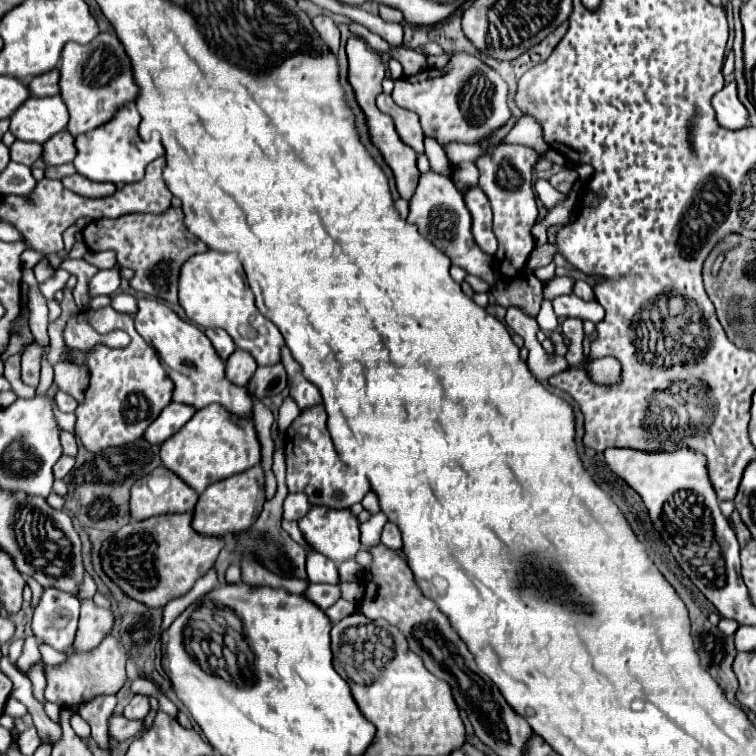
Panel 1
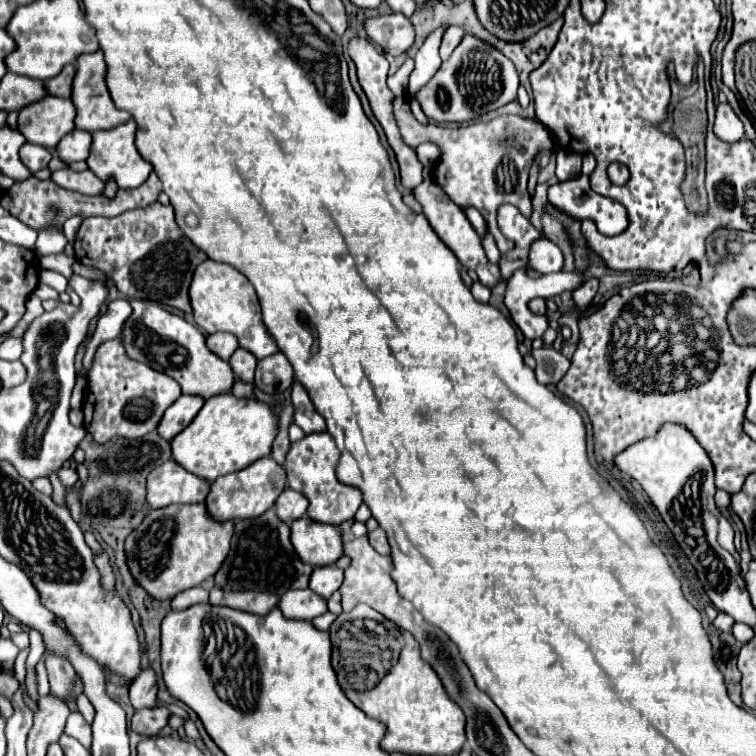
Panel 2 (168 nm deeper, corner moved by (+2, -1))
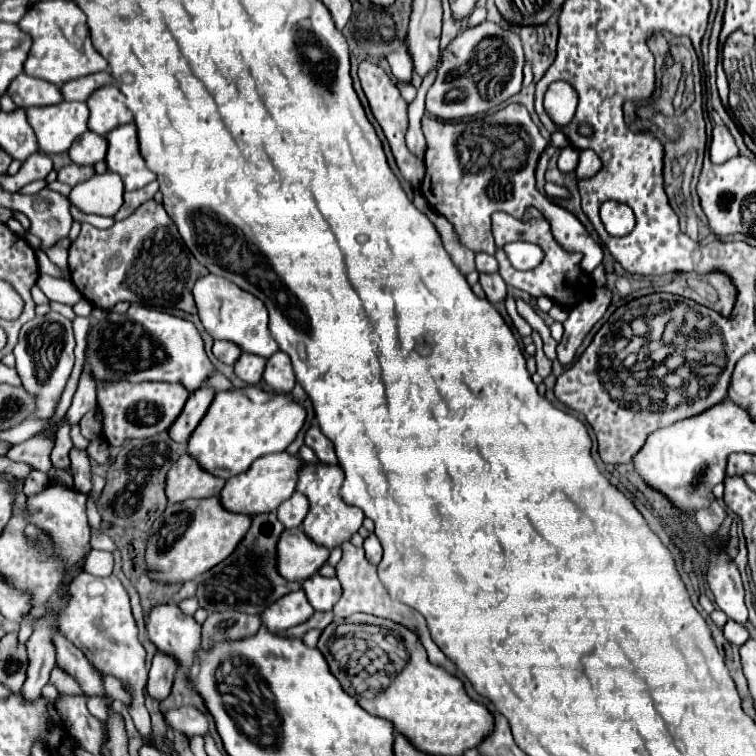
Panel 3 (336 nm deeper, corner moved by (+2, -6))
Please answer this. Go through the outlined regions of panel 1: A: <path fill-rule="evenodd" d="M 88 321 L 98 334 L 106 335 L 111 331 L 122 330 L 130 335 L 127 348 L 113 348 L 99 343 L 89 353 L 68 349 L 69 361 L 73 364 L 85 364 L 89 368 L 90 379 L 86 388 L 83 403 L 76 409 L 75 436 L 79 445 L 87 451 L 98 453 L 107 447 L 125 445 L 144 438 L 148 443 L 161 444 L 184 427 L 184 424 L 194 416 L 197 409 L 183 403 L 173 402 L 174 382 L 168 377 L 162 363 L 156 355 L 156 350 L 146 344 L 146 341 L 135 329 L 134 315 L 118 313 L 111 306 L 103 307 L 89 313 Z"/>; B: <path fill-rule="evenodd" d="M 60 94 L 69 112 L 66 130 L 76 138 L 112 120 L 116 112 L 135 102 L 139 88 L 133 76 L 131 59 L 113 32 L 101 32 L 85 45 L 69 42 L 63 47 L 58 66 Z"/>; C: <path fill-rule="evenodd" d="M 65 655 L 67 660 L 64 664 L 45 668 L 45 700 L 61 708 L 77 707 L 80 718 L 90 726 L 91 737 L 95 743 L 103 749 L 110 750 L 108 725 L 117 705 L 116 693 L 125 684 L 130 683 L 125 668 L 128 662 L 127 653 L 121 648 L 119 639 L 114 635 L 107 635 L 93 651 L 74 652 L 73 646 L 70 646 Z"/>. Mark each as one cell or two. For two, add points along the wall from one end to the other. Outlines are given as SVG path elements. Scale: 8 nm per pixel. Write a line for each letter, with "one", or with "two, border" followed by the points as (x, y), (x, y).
A: two, border (172, 402), (145, 429), (143, 437)
B: one
C: two, border (115, 694), (99, 694), (89, 698), (78, 708)

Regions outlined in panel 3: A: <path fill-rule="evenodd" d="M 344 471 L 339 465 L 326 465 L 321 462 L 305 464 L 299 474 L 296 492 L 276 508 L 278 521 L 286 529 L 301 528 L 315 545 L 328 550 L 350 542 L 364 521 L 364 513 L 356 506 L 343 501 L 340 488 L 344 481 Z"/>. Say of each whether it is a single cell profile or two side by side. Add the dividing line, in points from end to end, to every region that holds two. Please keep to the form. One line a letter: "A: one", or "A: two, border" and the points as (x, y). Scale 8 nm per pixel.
A: two, border (296, 492), (300, 492), (308, 502), (308, 510), (301, 521), (301, 527)

